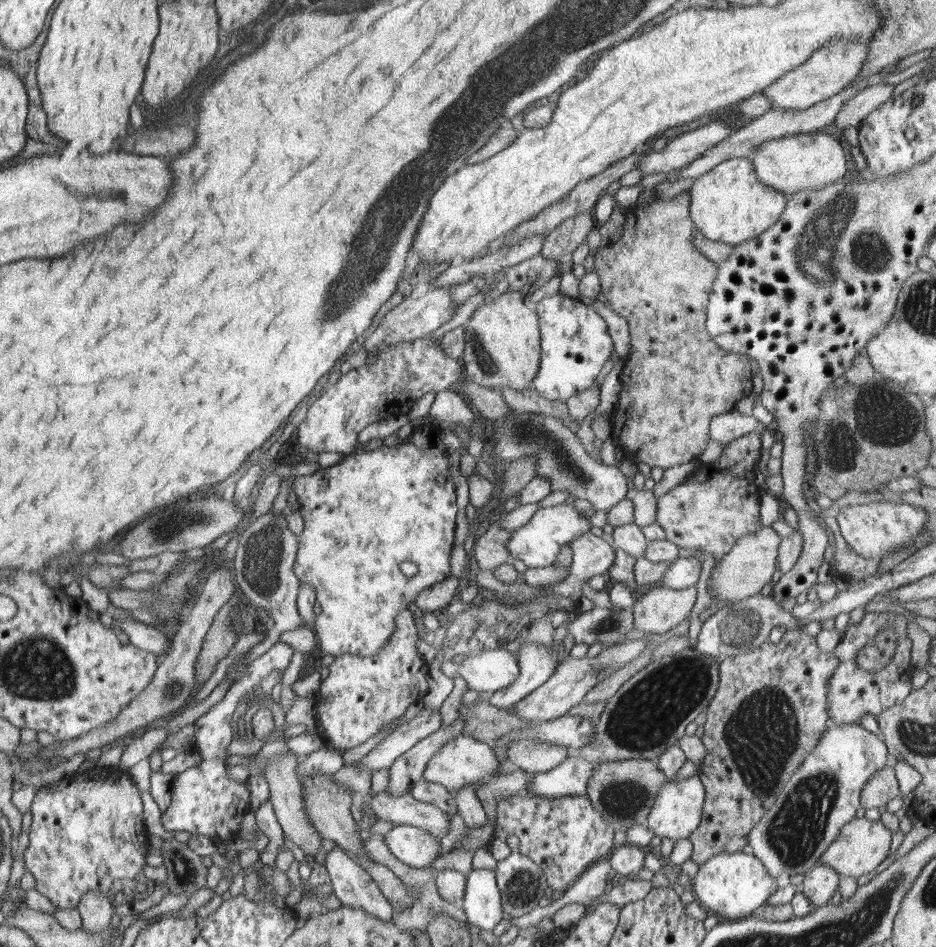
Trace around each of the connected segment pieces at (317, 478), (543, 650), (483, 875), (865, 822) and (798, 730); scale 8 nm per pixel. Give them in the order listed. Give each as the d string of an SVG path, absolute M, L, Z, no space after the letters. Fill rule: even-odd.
M431 423L414 426L411 434L404 440L391 440L388 445L382 445L374 452L362 454L347 454L336 466L320 468L312 476L302 476L293 480L293 490L297 497L298 509L304 519L304 532L300 534L298 554L295 558L294 571L299 582L305 582L314 589L316 601L322 608L321 614L316 617L312 629L315 630L320 648L324 654L340 656L342 654L356 654L358 656L374 656L391 639L396 628L396 617L414 603L416 595L424 589L442 582L450 576L450 554L455 544L457 494L454 482L450 477L447 449L442 443L441 429ZM438 476L446 476L446 484L438 482ZM408 560L418 567L415 576L405 576L400 571L400 563Z
M553 638L552 645L547 649L544 645L536 645L530 641L524 642L524 645L521 645L517 652L518 660L519 660L519 669L520 674L518 678L510 685L507 686L505 689L497 690L487 696L489 703L492 706L496 706L501 709L510 709L513 706L520 702L523 698L526 698L528 694L532 691L536 690L539 686L542 686L549 678L552 676L552 673L555 671L556 666L556 658L558 655L556 653L552 653L552 648L556 648L556 642Z
M472 869L465 884L464 912L468 923L478 930L494 930L506 916L495 871Z
M855 817L847 825L841 828L840 834L828 845L826 851L821 854L818 863L827 864L833 868L839 876L862 876L872 872L890 852L892 833L883 823L872 821L865 817Z
M788 630L780 639L779 643L774 644L770 638L763 642L759 647L755 647L752 651L746 651L741 655L725 657L719 664L719 683L714 698L710 701L707 708L707 719L704 725L704 736L701 740L706 747L706 754L698 766L697 777L701 780L705 790L705 803L702 807L701 819L698 828L692 832L689 839L693 844L693 853L691 859L698 865L708 862L717 853L736 853L742 850L748 850L748 838L750 831L755 824L766 814L767 810L774 807L778 795L781 794L783 788L793 772L800 766L800 763L808 756L809 752L818 744L822 734L829 724L829 700L828 687L829 678L833 675L836 668L839 667L839 659L835 657L832 651L822 651L819 648L817 640L809 635L805 630Z

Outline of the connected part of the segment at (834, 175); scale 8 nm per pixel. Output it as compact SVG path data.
M822 130L783 136L757 146L751 161L760 182L787 196L799 190L822 190L846 174L846 158L840 144Z

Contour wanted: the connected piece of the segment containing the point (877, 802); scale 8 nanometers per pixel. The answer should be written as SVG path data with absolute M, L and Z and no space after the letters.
M892 767L881 768L864 785L860 795L861 806L867 808L878 808L888 804L893 798L901 796L900 785Z

